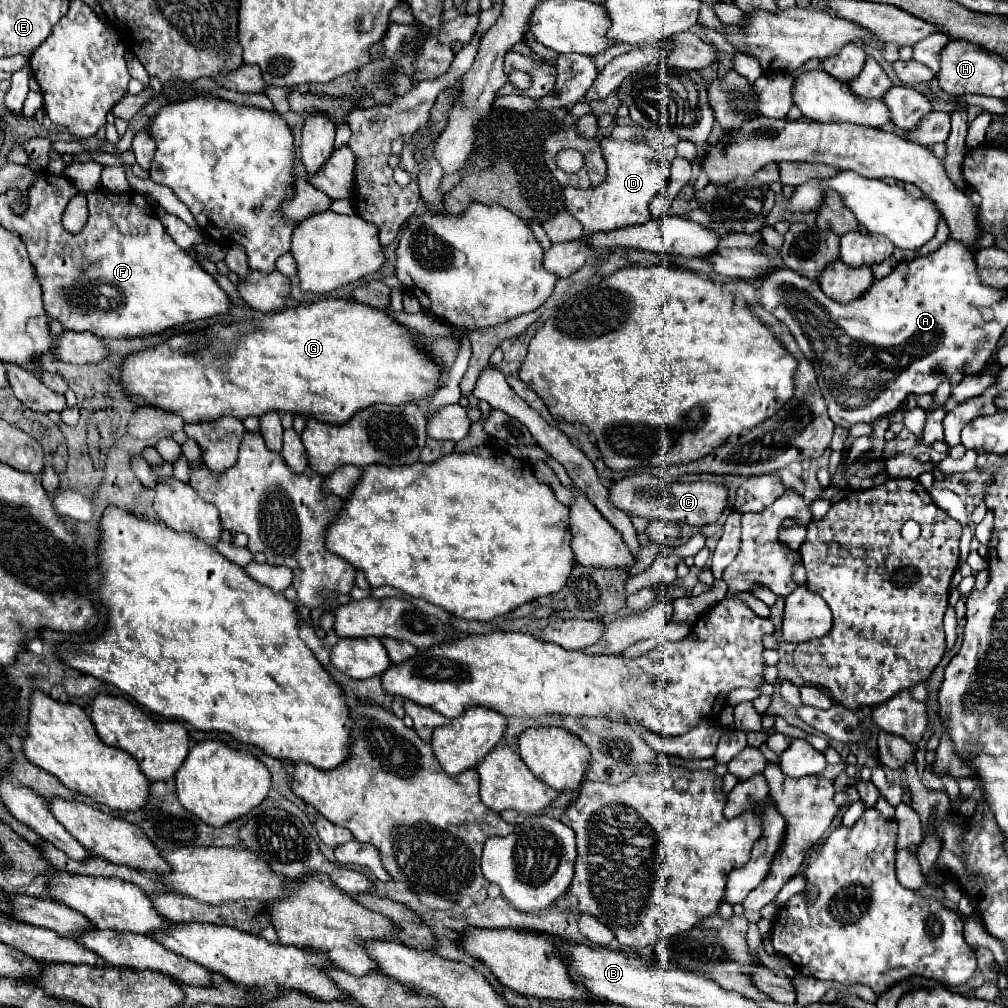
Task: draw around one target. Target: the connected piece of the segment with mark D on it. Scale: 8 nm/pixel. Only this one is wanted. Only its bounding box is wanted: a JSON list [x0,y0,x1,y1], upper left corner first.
[563,138,671,236]

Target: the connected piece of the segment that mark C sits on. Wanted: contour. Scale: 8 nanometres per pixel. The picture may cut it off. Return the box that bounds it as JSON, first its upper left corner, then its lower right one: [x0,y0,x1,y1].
[609,472,729,528]

